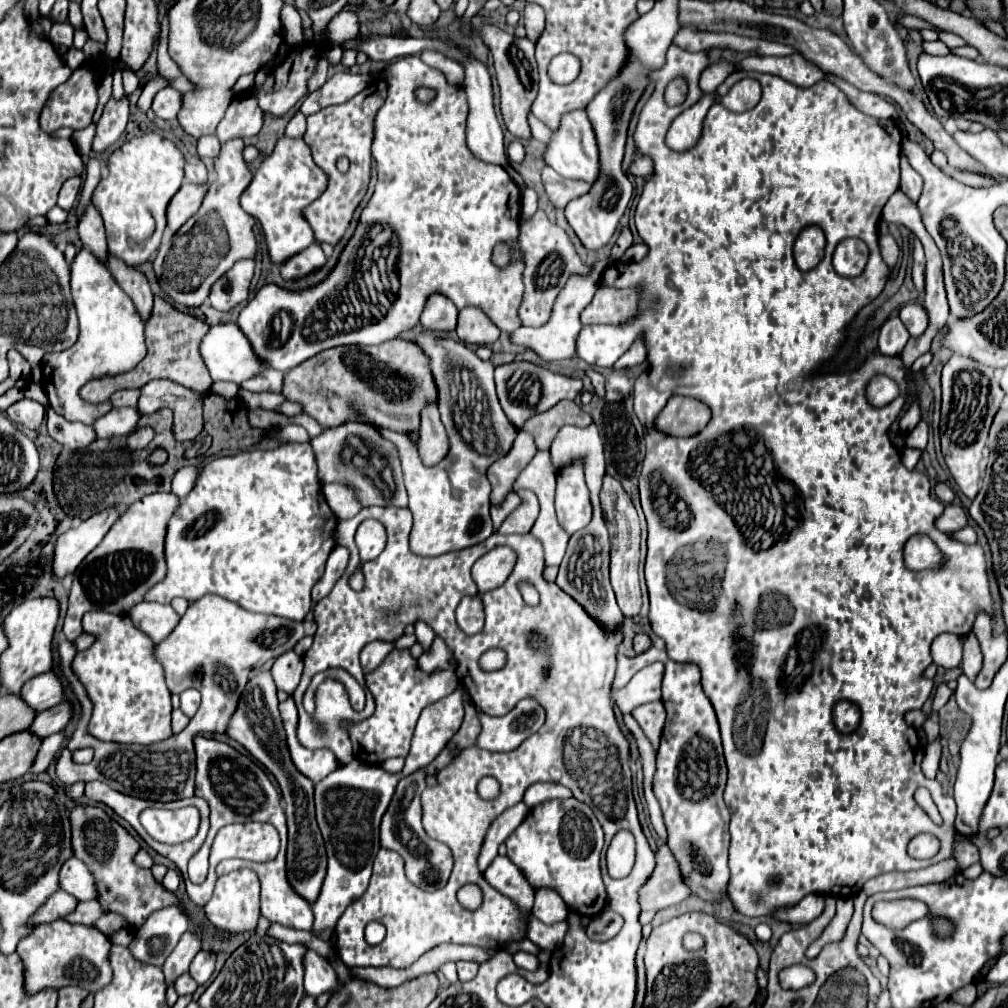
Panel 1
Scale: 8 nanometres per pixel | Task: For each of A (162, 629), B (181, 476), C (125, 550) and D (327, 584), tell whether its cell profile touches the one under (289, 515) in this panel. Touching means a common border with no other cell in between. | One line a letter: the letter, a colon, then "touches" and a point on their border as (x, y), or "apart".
A: touches (157, 602)
B: touches (192, 484)
C: touches (163, 551)
D: touches (321, 576)

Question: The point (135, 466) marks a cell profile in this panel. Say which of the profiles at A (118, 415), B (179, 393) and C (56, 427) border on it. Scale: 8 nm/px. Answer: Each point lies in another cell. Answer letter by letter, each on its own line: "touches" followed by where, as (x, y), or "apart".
A: touches (112, 437)
B: touches (159, 409)
C: touches (80, 447)

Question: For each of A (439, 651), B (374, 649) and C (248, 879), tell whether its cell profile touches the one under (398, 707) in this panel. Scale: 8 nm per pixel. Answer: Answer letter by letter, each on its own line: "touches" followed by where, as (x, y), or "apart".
A: touches (433, 670)
B: touches (381, 661)
C: apart

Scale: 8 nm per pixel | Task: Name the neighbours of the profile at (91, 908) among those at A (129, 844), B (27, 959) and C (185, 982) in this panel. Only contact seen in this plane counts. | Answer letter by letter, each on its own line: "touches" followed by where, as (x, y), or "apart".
A: touches (100, 905)
B: touches (76, 923)
C: apart

